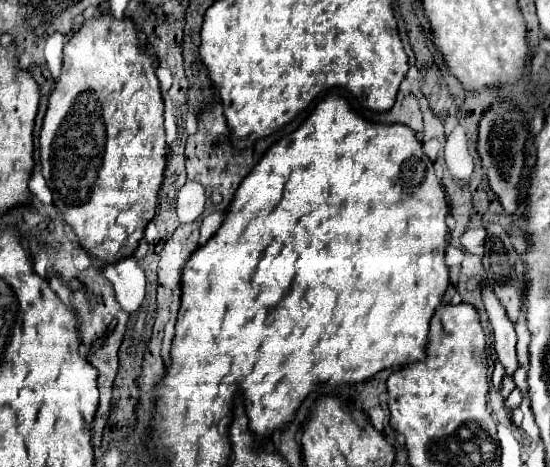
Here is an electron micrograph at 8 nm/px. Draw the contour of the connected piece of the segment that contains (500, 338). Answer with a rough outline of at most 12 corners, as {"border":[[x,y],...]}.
{"border":[[482,279],[494,349],[506,375],[518,369],[514,323]]}

